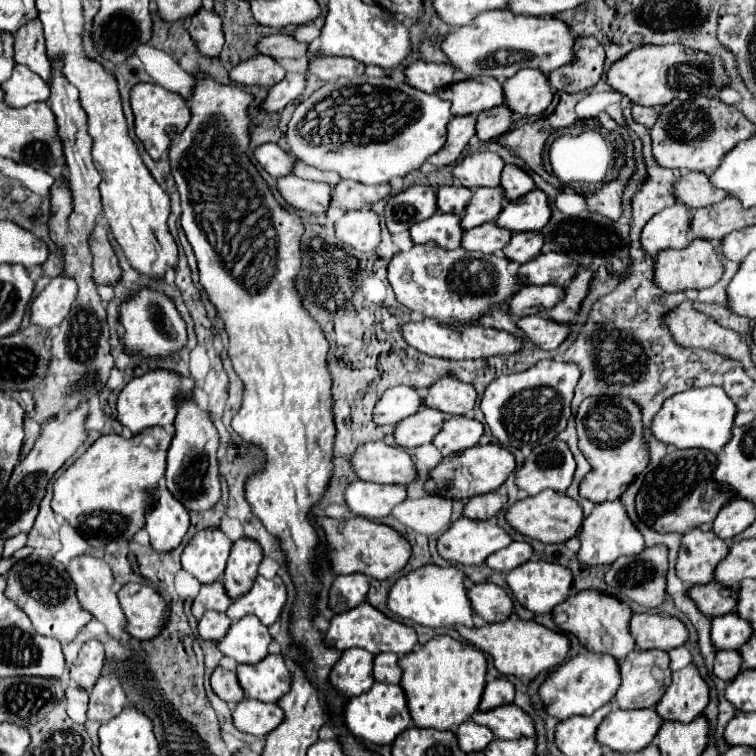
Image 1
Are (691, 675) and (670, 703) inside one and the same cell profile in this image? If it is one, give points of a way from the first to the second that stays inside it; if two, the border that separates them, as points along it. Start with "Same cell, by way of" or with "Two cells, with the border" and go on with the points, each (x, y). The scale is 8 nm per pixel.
Same cell, by way of (676, 699), (670, 702)

